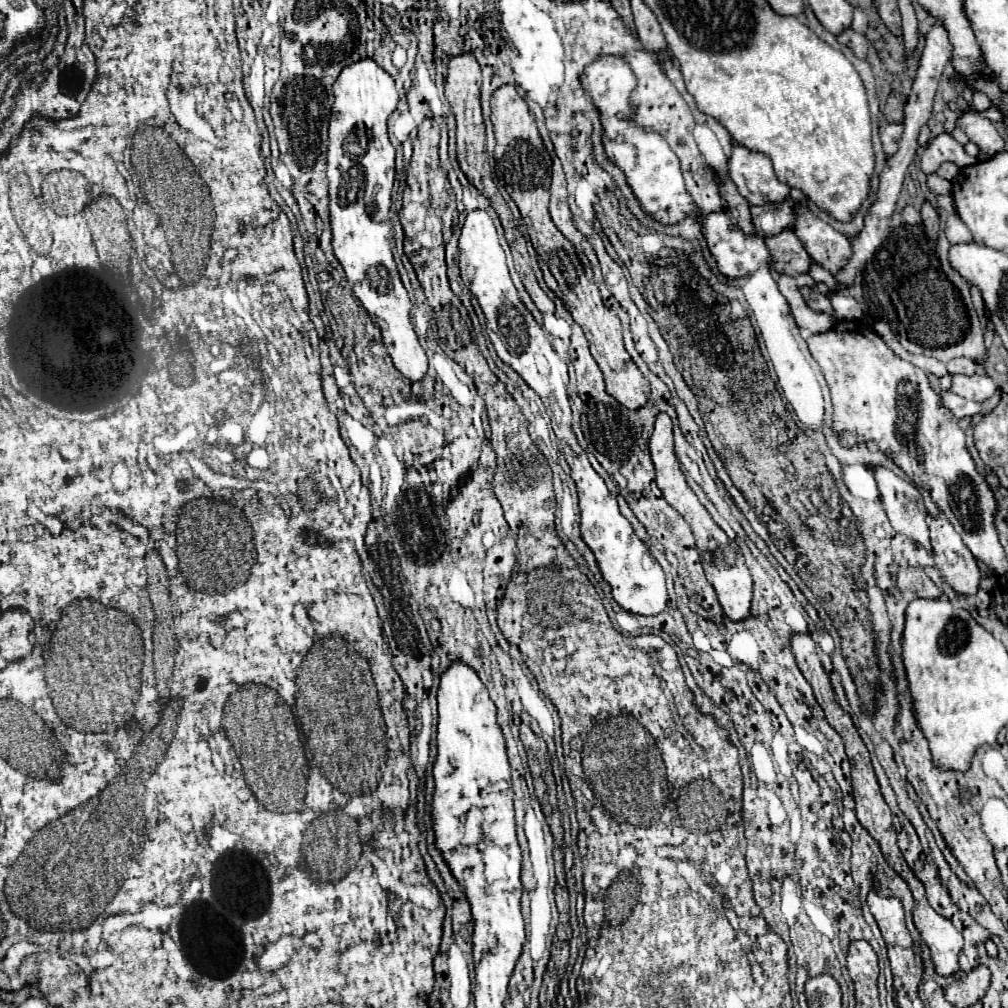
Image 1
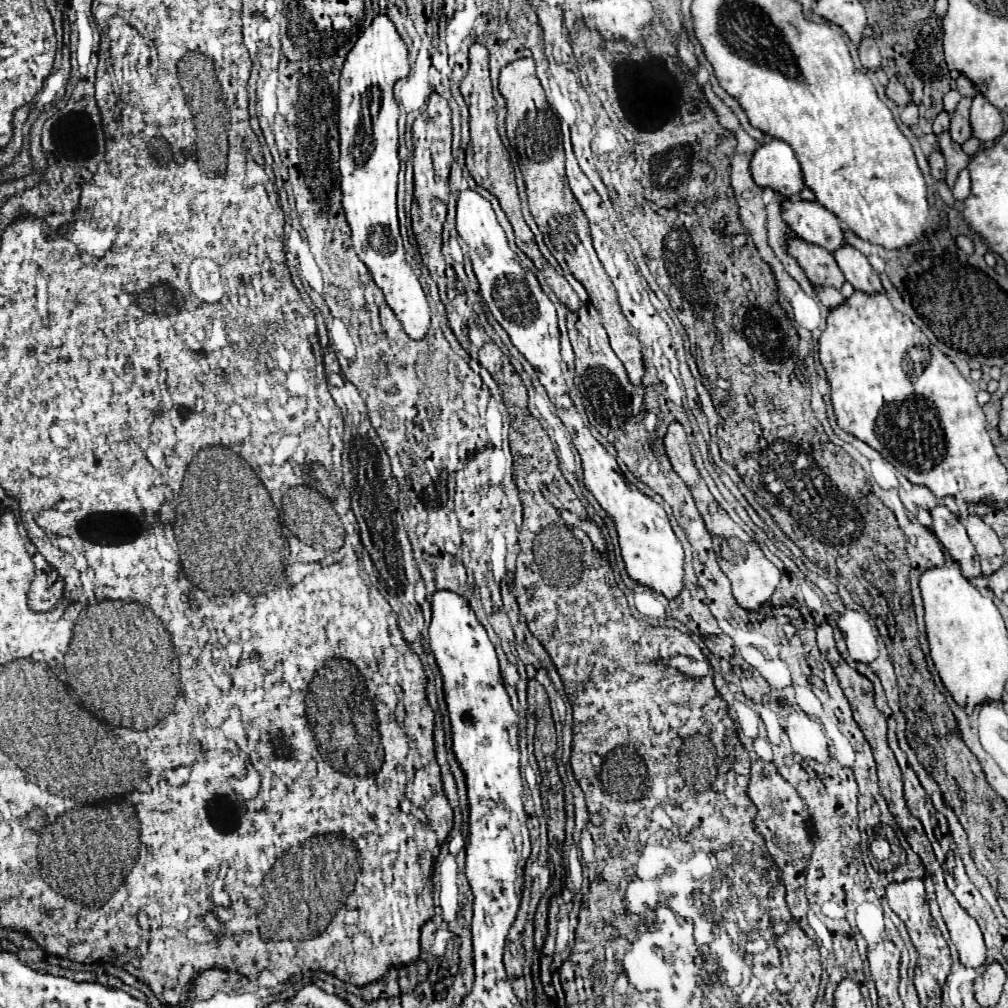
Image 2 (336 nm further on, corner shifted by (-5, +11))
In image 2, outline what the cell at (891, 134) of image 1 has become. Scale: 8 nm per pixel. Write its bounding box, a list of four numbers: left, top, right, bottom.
[900,102,918,126]

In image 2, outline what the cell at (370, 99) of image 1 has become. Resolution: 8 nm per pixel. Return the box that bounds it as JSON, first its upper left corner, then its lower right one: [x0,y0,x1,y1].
[340,14,430,340]

